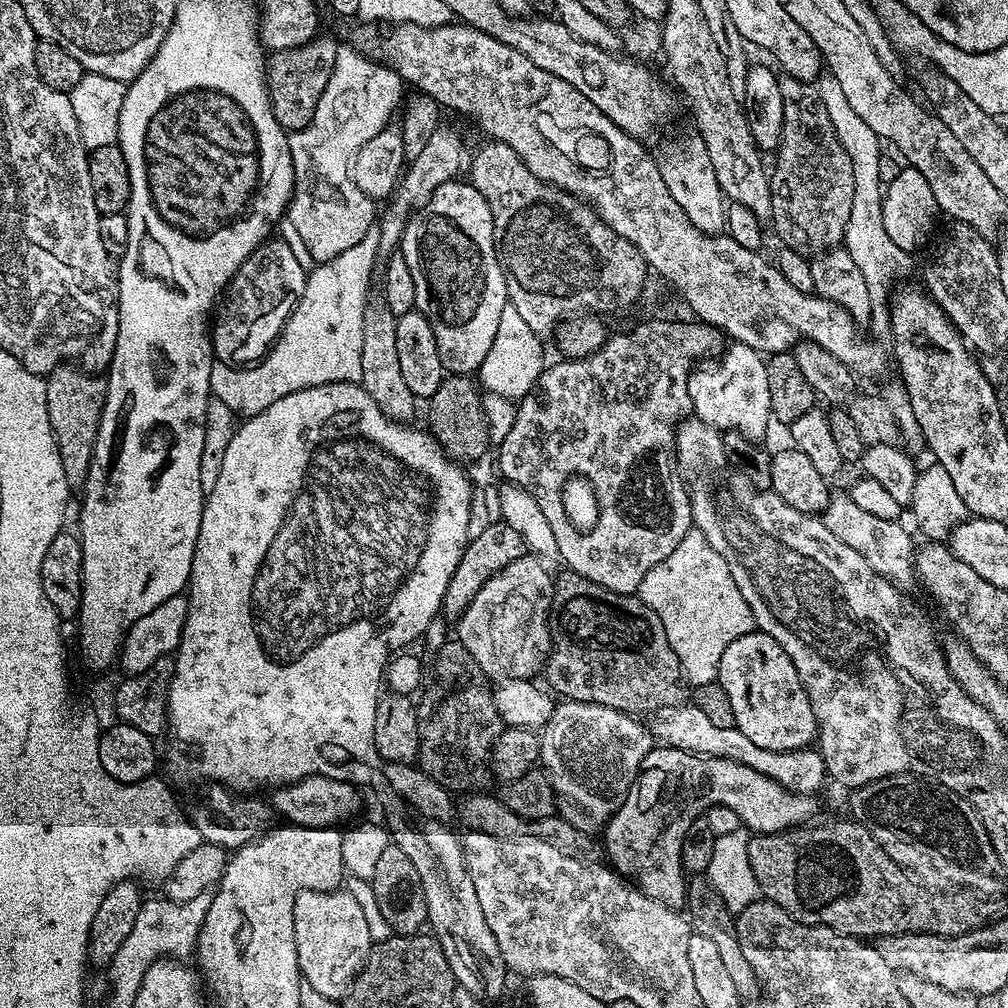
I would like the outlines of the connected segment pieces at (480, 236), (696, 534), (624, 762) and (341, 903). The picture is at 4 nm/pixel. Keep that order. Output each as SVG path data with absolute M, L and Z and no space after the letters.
M457 178L447 180L442 186L434 190L434 194L427 197L424 213L420 216L420 225L416 228L416 244L412 244L403 253L406 258L406 266L410 266L410 275L414 278L414 298L416 299L415 311L421 312L430 322L430 330L434 330L434 338L438 342L438 354L444 367L445 373L458 376L472 376L476 371L485 367L485 360L490 348L494 343L494 336L498 333L500 320L503 318L503 308L509 303L507 278L504 277L503 266L496 255L494 222L491 218L490 206L486 198L479 193L479 190L471 182L462 182L463 179Z
M694 526L674 546L674 554L662 558L642 578L638 589L640 601L662 622L666 638L678 654L685 681L693 689L717 683L722 654L734 638L757 631L757 615L753 605L744 597L742 589L732 577L729 557L698 526Z
M564 702L564 704L555 709L554 715L550 723L543 729L540 736L540 764L543 771L548 773L548 781L552 783L552 789L556 795L556 811L566 822L570 822L570 826L574 826L578 830L589 834L599 833L601 829L607 825L608 819L619 810L622 802L628 797L628 792L636 782L636 776L640 772L642 762L646 758L646 754L652 751L654 747L654 737L647 727L644 728L639 724L635 715L627 712L620 712L616 708L610 706L602 706L601 704L581 704L579 702Z
M347 890L335 892L299 892L294 902L294 938L298 950L298 966L303 983L318 990L326 998L340 1002L352 991L360 971L371 954L374 941L370 938L370 929L366 926L366 917L362 915L362 906Z

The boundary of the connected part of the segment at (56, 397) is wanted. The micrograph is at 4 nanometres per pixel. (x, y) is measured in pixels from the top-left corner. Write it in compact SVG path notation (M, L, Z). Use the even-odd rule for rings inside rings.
M68 362L61 364L46 377L46 410L50 414L50 426L58 442L62 470L66 470L69 485L83 485L88 477L106 393L108 386L103 375L86 372Z

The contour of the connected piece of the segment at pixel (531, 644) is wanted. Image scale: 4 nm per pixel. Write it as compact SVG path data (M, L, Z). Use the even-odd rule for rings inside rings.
M529 554L510 562L501 572L485 580L484 584L474 594L474 598L464 609L460 619L455 621L455 639L459 640L466 650L474 654L474 662L489 678L499 678L501 681L532 680L539 677L542 666L547 664L548 657L554 648L554 632L544 621L544 615L554 608L554 580L540 564L535 555Z

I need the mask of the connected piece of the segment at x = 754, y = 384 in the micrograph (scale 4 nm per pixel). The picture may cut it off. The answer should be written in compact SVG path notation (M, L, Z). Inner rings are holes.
M729 343L728 353L709 368L697 367L688 378L695 419L706 422L721 434L738 432L747 440L763 441L772 420L770 386L766 383L766 360L744 344Z

